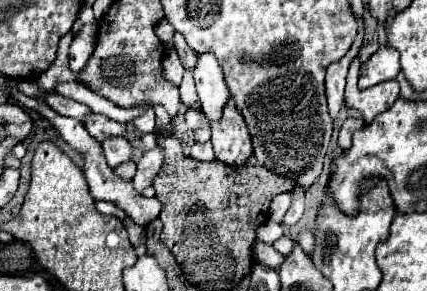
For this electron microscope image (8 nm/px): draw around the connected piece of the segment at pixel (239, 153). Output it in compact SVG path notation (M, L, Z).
M230 100L224 108L222 120L210 122L212 126L212 144L216 152L216 160L228 164L230 168L240 168L252 156L252 140L246 130L246 122L234 100Z

